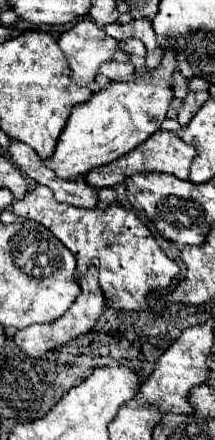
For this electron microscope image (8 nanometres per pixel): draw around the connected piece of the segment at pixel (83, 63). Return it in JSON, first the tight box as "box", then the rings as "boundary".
{"box":[58,16,120,86],"boundary":[[[82,16],[76,26],[62,32],[58,44],[80,86],[90,86],[104,62],[110,62],[120,50],[120,40],[110,38],[90,16]]]}

